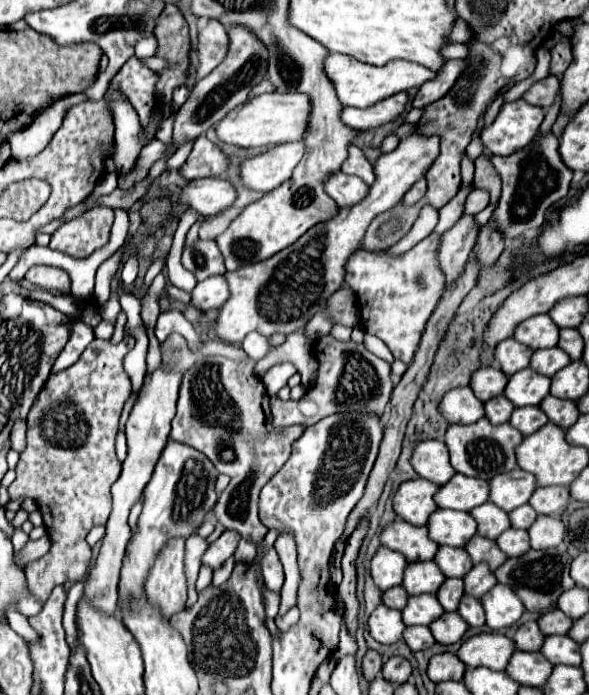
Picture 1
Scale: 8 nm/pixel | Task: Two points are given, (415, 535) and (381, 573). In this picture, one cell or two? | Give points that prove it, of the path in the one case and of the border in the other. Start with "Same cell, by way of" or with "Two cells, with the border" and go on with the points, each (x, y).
Two cells, with the border (381, 546), (386, 546), (389, 550), (403, 554), (408, 563)

